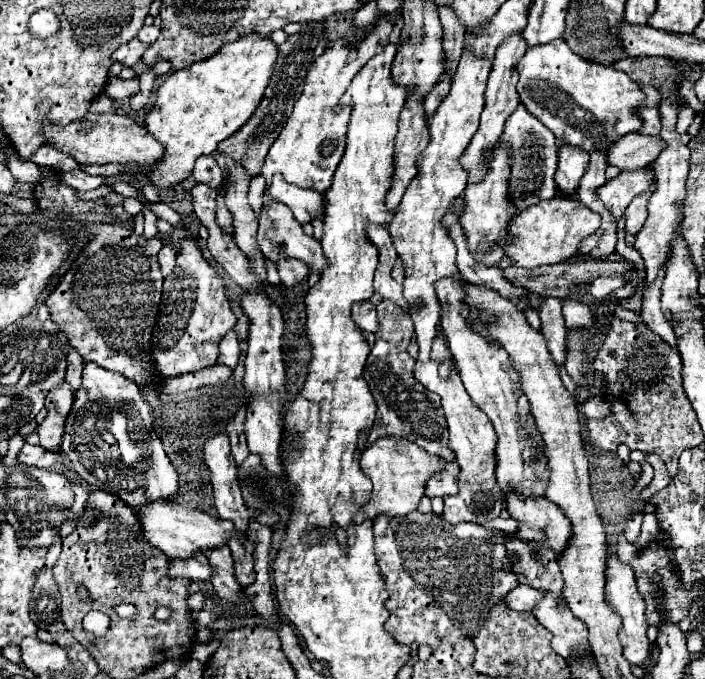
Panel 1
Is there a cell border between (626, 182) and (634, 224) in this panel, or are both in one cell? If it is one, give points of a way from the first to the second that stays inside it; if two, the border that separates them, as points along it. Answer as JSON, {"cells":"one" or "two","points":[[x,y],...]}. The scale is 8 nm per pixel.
{"cells":"two","points":[[624,216],[628,205],[634,200],[634,197],[649,190],[649,186],[654,184]]}

